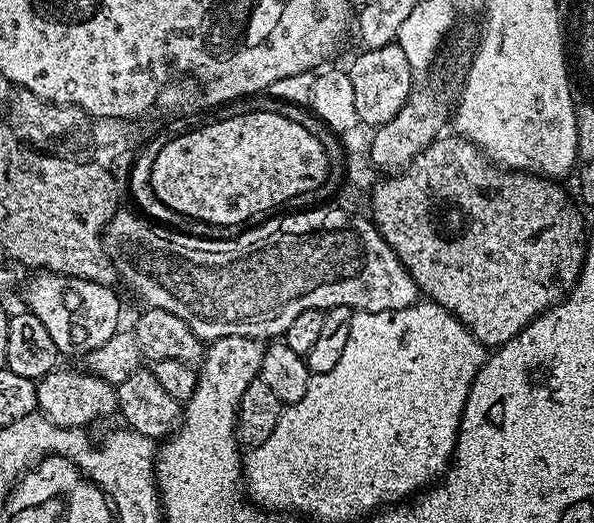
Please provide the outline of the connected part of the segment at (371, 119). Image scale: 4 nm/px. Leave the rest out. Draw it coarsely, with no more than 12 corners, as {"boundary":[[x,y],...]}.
{"boundary":[[397,41],[348,66],[363,127],[388,124],[416,79]]}

